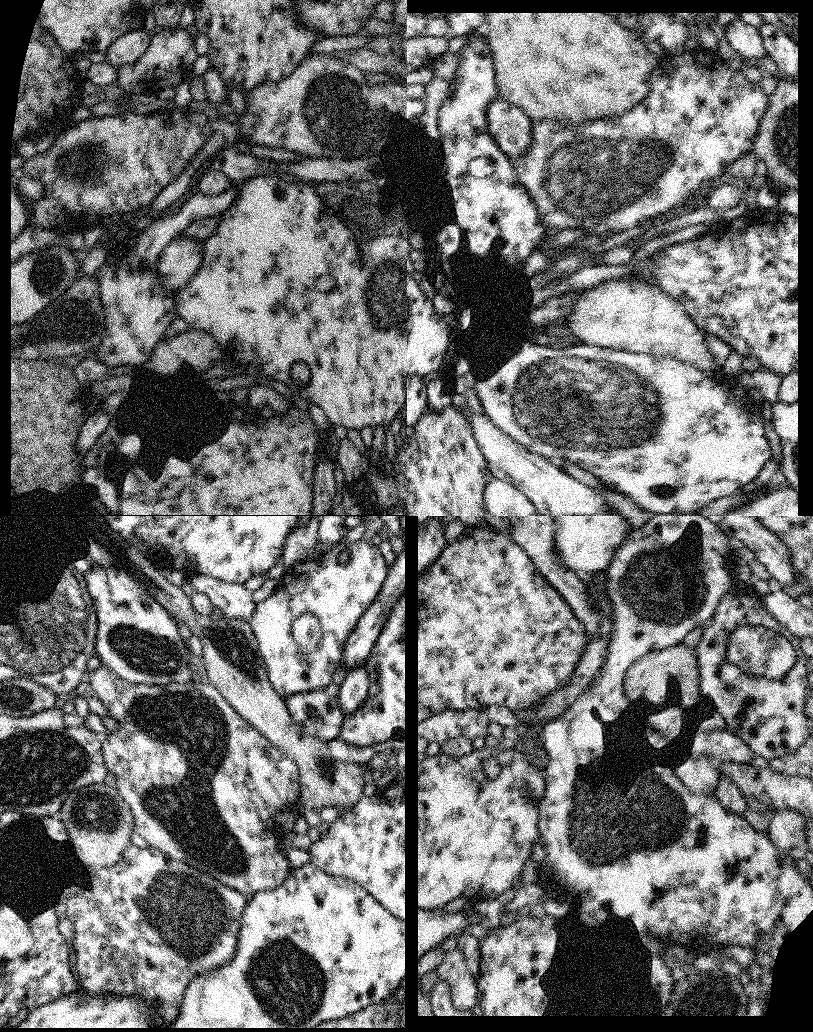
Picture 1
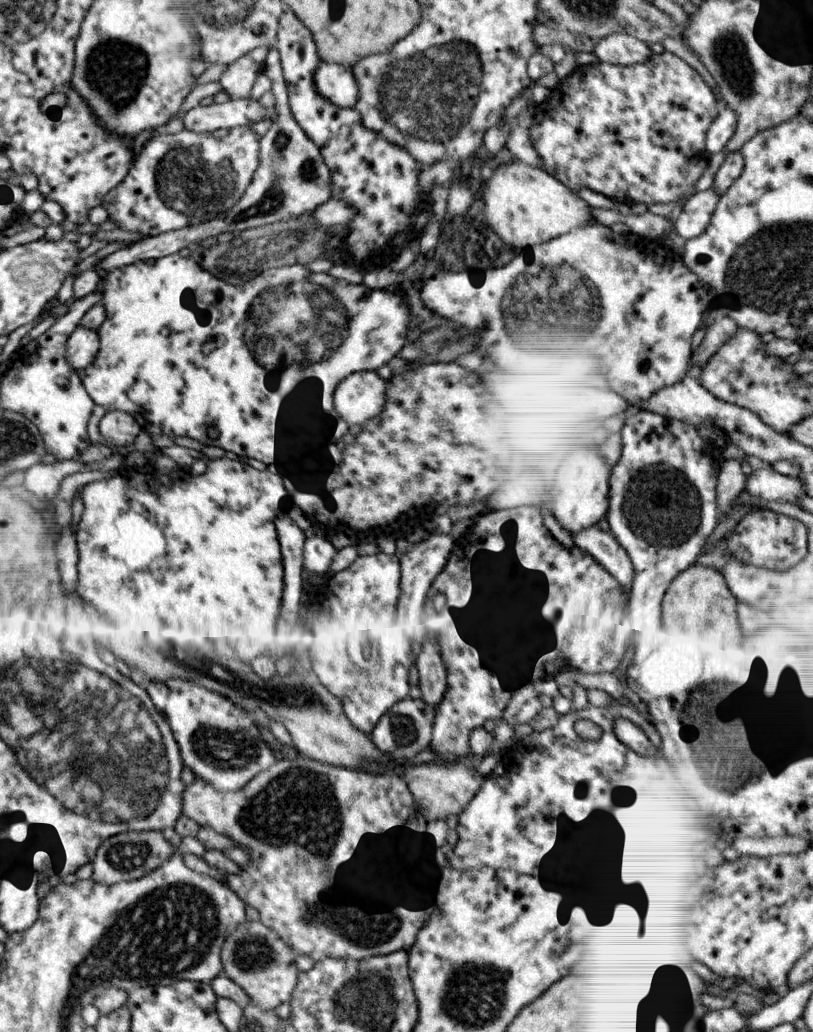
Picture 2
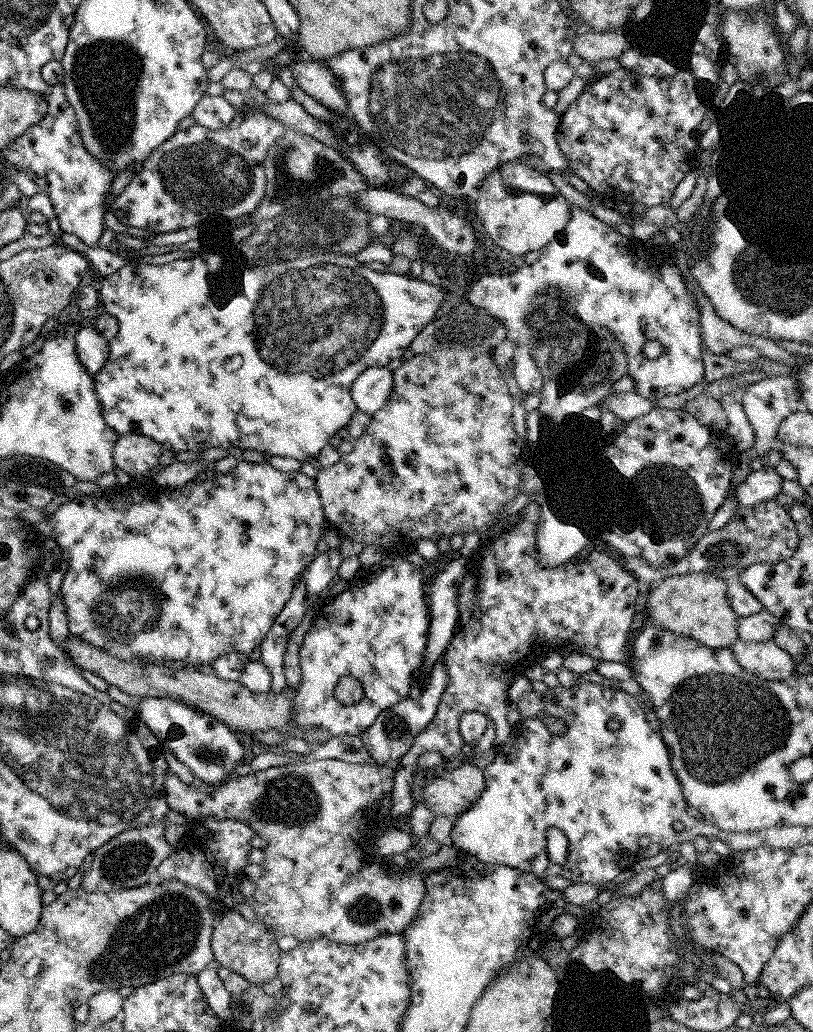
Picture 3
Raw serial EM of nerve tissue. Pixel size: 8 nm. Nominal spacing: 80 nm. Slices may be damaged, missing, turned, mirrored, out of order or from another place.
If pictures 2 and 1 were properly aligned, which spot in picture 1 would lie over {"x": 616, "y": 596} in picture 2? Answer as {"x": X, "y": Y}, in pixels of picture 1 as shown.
{"x": 584, "y": 652}

